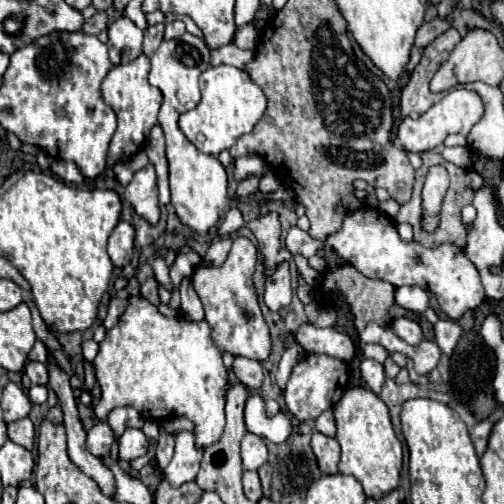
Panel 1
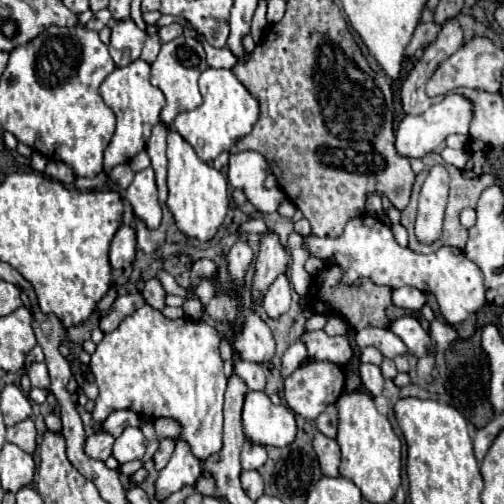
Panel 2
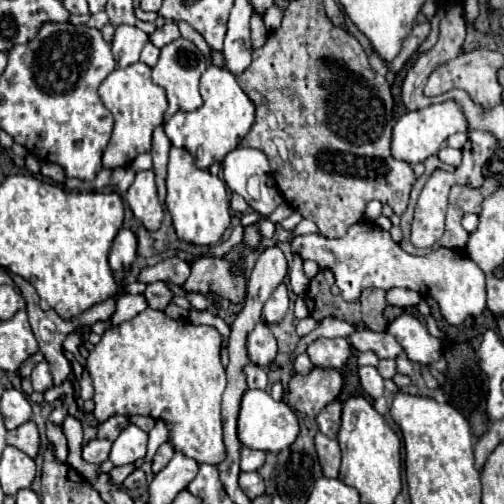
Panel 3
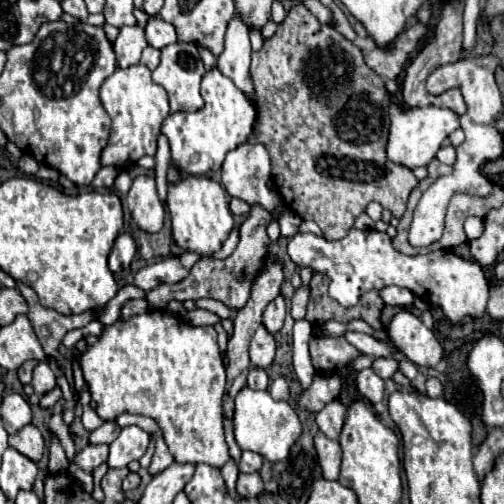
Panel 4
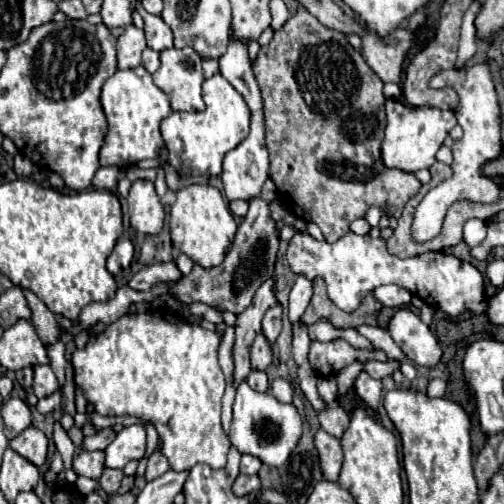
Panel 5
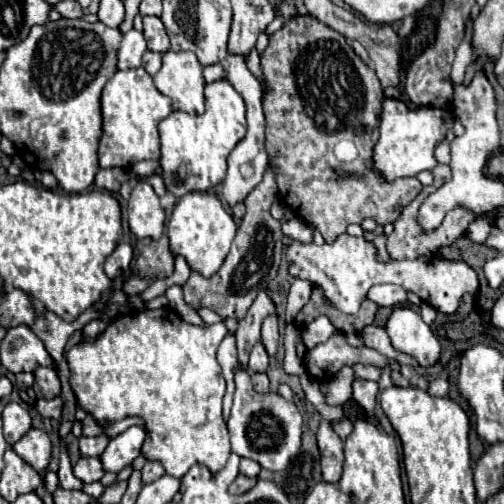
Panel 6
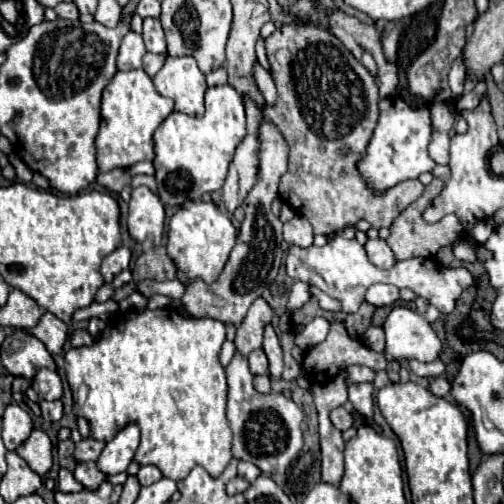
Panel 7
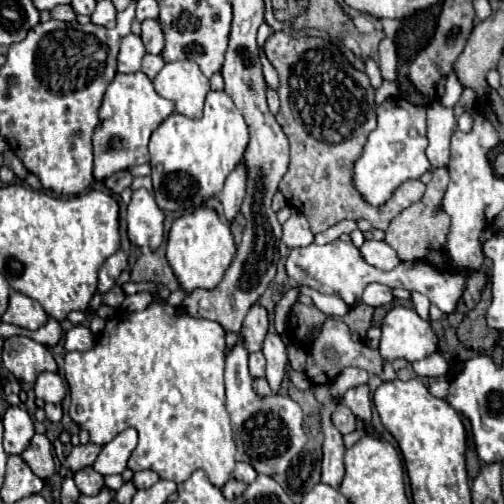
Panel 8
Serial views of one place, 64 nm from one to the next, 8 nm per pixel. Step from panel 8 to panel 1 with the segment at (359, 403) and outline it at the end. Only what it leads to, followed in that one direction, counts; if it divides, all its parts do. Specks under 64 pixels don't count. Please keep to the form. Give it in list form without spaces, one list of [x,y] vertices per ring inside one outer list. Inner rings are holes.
[[[362,360],[360,370],[362,370],[362,378],[368,384],[368,388],[372,392],[380,394],[382,384],[384,384],[384,366],[378,364],[378,362],[374,362],[374,360]]]

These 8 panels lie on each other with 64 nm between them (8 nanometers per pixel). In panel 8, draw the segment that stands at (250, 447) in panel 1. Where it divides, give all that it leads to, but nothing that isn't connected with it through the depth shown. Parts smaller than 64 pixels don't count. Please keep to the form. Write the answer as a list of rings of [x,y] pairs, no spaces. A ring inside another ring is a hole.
[[[238,462],[236,464],[236,470],[234,470],[234,478],[244,482],[244,484],[250,484],[252,480],[256,480],[256,470],[250,466],[250,464],[244,464],[244,462]]]

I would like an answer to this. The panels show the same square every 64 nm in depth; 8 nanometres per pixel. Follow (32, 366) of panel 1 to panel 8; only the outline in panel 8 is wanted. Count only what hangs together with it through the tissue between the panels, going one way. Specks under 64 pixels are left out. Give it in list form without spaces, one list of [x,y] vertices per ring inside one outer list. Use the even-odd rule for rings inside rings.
[[[42,372],[34,384],[34,392],[36,392],[36,398],[40,398],[44,402],[54,402],[54,404],[62,402],[66,396],[64,382],[54,372]]]

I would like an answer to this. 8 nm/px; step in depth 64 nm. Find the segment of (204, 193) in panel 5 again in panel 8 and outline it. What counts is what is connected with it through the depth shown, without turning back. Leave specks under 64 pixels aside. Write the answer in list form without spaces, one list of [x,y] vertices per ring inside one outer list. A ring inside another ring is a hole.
[[[200,208],[192,214],[186,214],[178,218],[170,228],[166,260],[178,280],[178,286],[188,294],[196,288],[214,290],[220,284],[228,266],[232,264],[234,256],[236,244],[230,226],[212,208]]]

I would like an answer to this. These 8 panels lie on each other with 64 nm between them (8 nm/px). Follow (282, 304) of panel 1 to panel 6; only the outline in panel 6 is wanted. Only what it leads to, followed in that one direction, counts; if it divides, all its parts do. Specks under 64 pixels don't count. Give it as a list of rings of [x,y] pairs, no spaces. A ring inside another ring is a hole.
[[[276,314],[268,316],[268,320],[264,320],[264,324],[262,324],[262,344],[270,356],[274,356],[278,352],[278,320],[276,320]]]

